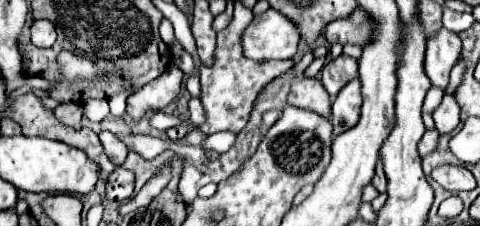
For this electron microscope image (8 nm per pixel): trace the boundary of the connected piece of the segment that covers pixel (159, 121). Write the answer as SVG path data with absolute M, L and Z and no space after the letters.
M164 111L152 113L152 117L150 117L150 125L152 125L154 129L160 129L160 131L166 131L166 129L176 127L176 125L180 125L180 123L182 123L182 121L180 121L176 115L166 115Z

